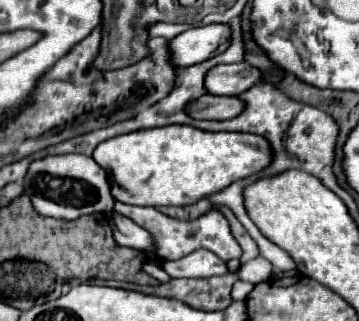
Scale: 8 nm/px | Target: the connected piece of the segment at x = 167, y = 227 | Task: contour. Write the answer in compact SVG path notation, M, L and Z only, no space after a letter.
M116 203L114 211L120 213L120 215L124 215L124 217L128 217L128 219L132 219L136 225L144 227L146 231L150 231L152 237L154 237L154 241L156 241L156 253L164 261L180 259L180 257L184 257L184 255L188 255L190 251L196 251L196 249L210 249L222 261L230 261L230 259L242 256L240 245L236 243L236 239L230 233L228 219L218 209L210 209L208 213L204 213L202 217L198 217L196 221L172 219L172 217L160 213L154 207L136 207L136 205L124 205L124 203Z

